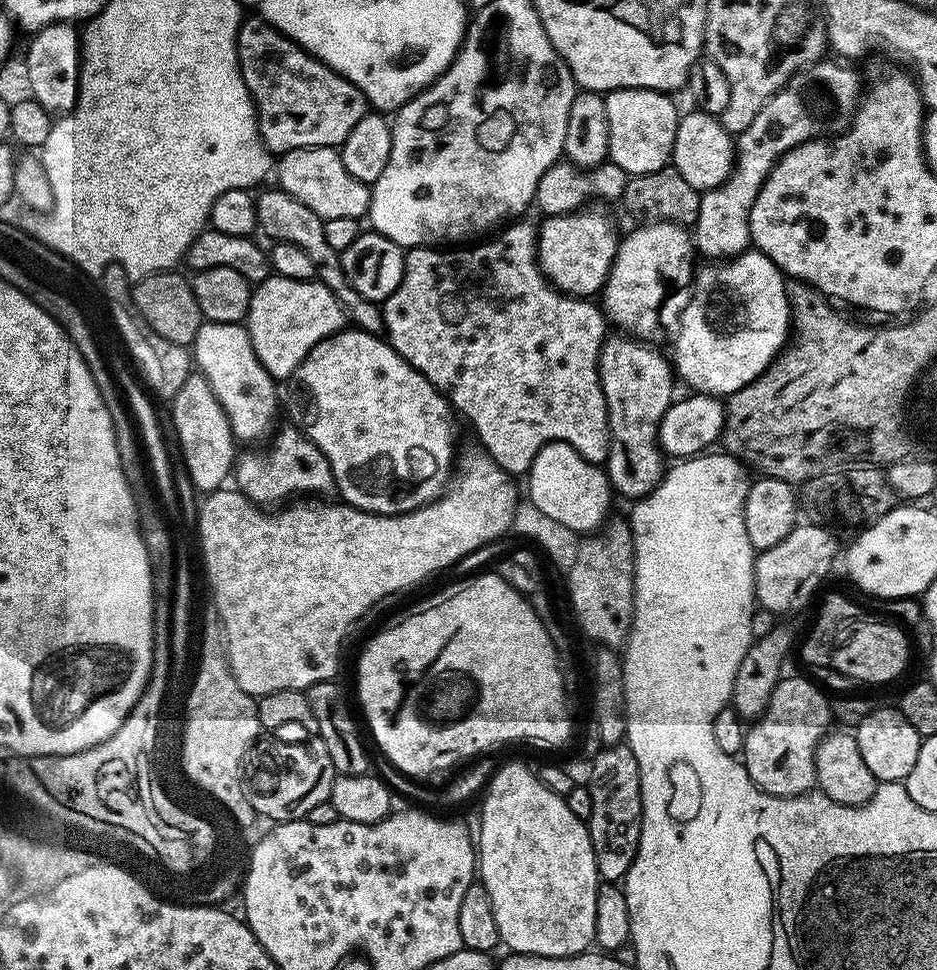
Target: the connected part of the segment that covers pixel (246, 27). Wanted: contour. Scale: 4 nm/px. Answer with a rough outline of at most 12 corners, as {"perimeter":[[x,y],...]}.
{"perimeter":[[259,18],[236,35],[269,152],[336,148],[370,105]]}

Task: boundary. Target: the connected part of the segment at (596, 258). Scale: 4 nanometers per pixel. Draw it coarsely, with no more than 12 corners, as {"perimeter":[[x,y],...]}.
{"perimeter":[[600,208],[543,217],[536,260],[565,296],[603,289],[621,237]]}

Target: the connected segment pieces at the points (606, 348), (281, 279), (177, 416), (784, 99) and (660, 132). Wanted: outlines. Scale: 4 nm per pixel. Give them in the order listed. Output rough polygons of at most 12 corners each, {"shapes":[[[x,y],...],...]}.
{"shapes":[[[609,335],[598,358],[606,471],[617,497],[666,472],[657,427],[674,369],[659,347]],[[319,279],[253,287],[248,337],[273,380],[295,377],[346,309]],[[207,378],[172,397],[184,468],[200,494],[229,483],[238,441]],[[847,63],[791,76],[735,137],[726,182],[700,197],[694,248],[749,251],[750,210],[780,157],[848,131]],[[666,92],[604,96],[608,160],[628,176],[669,167],[681,113]]]}

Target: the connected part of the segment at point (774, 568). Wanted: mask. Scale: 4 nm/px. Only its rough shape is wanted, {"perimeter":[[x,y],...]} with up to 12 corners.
{"perimeter":[[797,524],[756,556],[759,607],[802,609],[831,570],[835,533]]}

